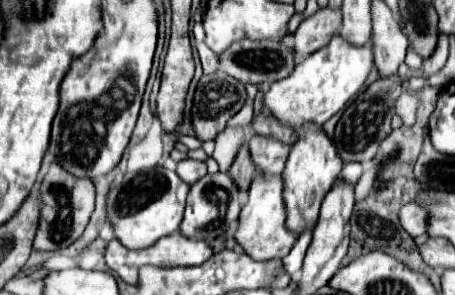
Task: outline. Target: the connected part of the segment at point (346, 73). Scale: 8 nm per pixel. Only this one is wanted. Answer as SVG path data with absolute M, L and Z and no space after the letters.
M335 35L325 47L301 61L295 71L271 83L269 91L263 95L263 105L269 115L273 115L281 125L299 131L305 123L323 127L349 99L361 93L361 87L373 67L371 43L363 47L349 45L341 35Z

